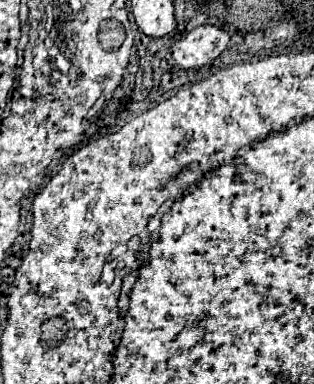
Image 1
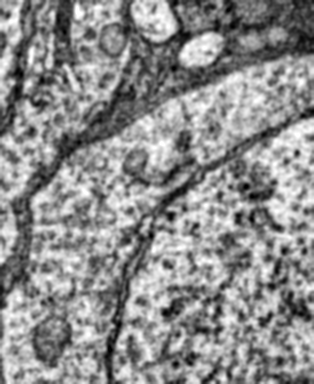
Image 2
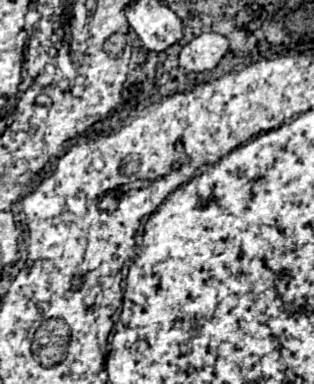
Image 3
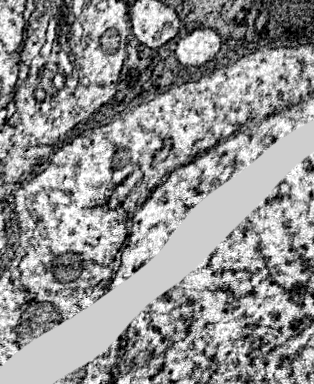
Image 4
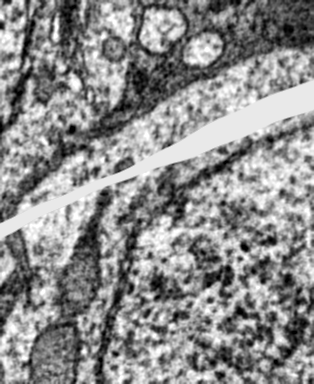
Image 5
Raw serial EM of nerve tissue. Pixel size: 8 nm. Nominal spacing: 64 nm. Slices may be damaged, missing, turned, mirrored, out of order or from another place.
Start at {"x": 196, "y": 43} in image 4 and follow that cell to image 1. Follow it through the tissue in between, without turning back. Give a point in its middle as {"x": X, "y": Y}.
{"x": 200, "y": 48}

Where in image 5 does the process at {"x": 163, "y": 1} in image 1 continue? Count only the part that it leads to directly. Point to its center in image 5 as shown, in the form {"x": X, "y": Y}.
{"x": 161, "y": 30}

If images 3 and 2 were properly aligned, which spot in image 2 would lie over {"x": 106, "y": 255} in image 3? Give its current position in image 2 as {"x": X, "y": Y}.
{"x": 106, "y": 255}

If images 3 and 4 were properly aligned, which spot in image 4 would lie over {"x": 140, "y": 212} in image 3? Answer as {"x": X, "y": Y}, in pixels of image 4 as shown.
{"x": 134, "y": 203}

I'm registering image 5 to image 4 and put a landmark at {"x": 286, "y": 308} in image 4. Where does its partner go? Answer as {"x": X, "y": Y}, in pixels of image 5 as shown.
{"x": 281, "y": 309}

